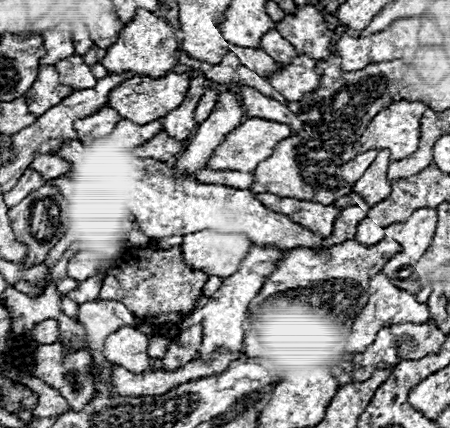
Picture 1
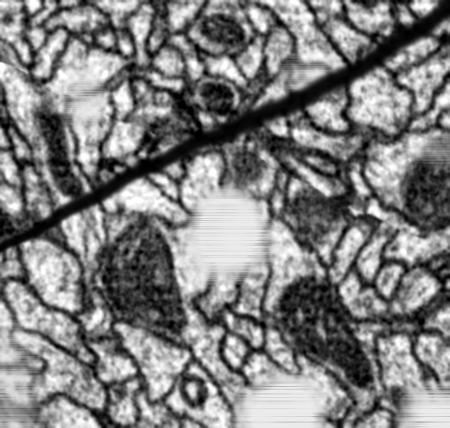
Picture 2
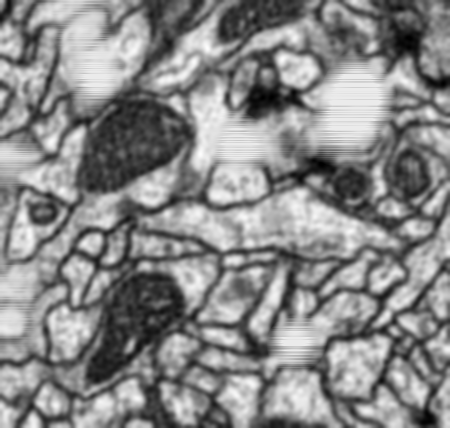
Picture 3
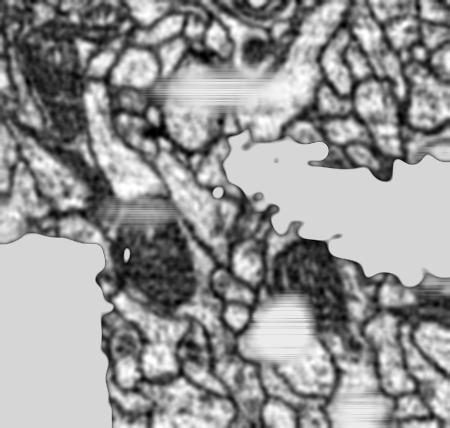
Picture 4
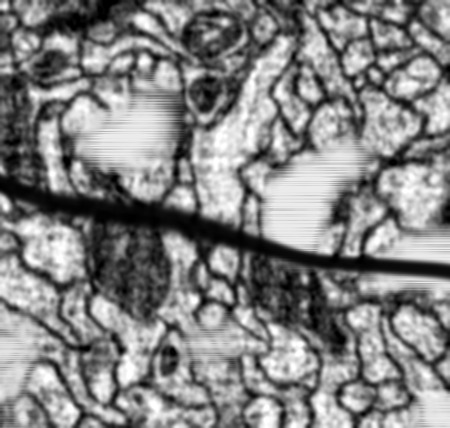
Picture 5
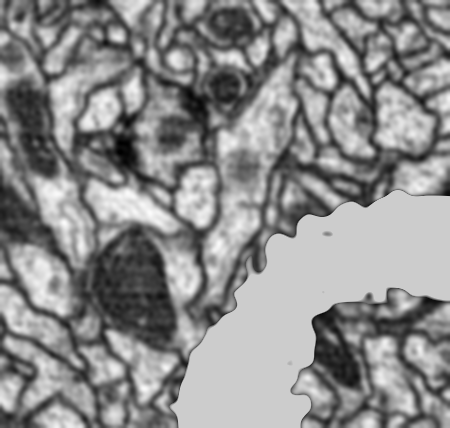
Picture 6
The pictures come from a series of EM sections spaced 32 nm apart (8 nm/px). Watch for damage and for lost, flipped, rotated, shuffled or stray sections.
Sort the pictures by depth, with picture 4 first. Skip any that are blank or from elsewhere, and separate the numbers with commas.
4, 5, 1, 3, 6, 2

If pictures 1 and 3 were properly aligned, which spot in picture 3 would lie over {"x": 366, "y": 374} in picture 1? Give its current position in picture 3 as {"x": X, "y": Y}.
{"x": 59, "y": 105}

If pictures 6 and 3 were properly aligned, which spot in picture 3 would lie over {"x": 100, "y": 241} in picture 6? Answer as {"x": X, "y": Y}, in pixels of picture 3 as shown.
{"x": 170, "y": 99}

